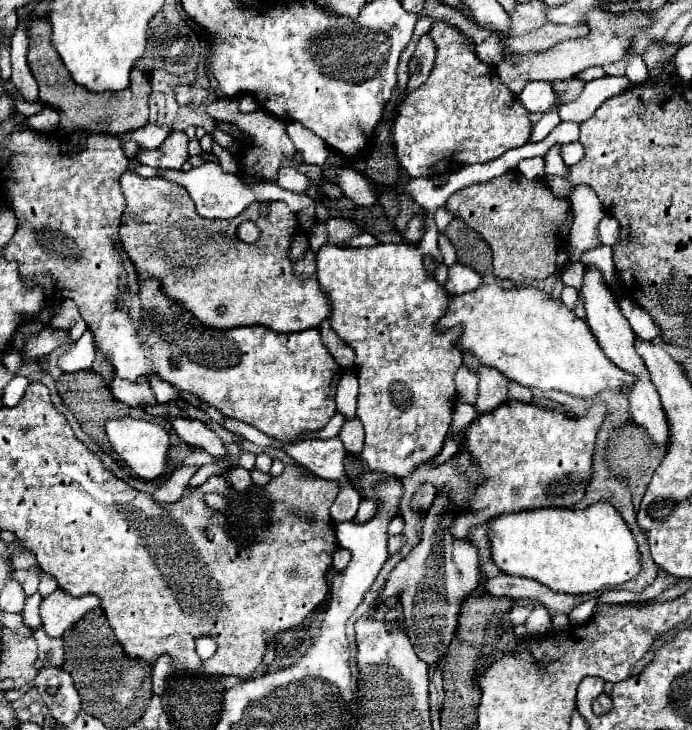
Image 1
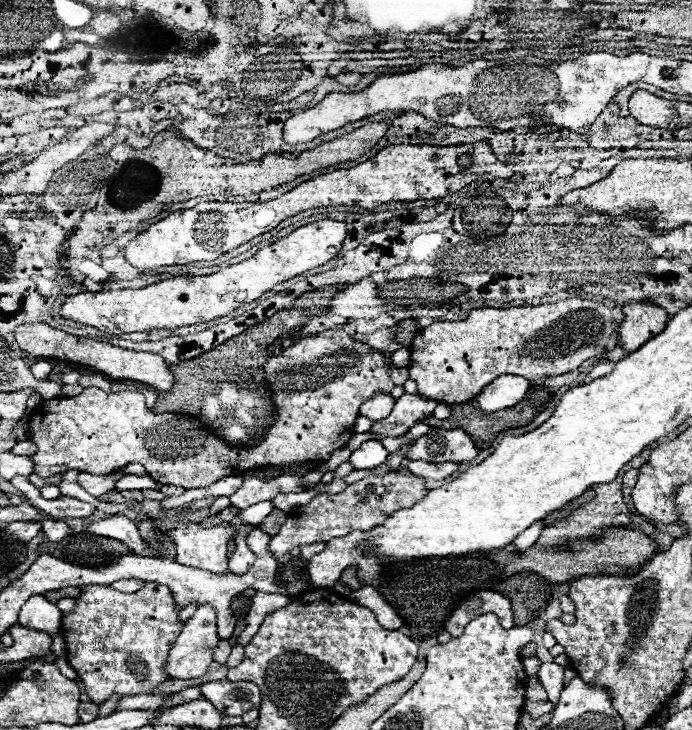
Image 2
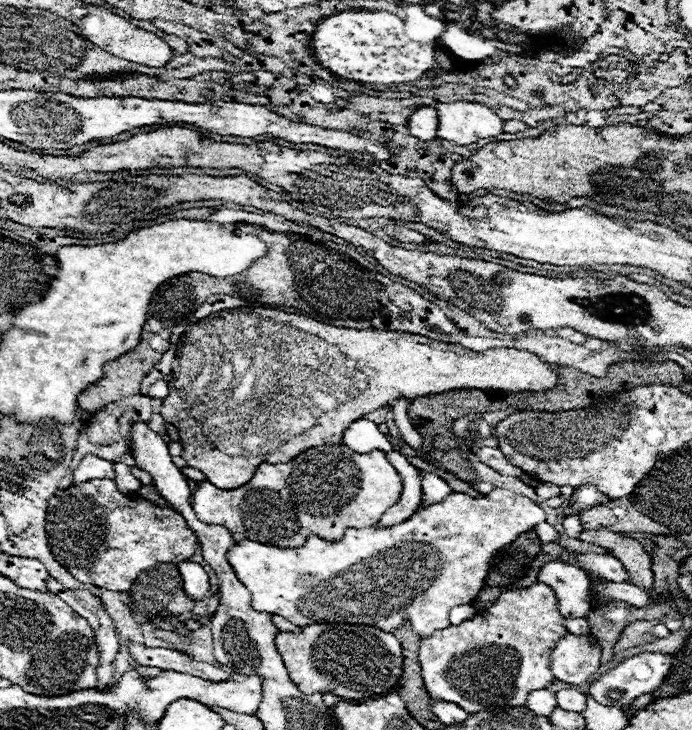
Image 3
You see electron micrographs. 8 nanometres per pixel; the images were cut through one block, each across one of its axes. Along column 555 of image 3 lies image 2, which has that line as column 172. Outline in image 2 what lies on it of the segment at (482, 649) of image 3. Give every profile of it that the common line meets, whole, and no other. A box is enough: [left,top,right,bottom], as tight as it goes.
[62,584,184,704]

